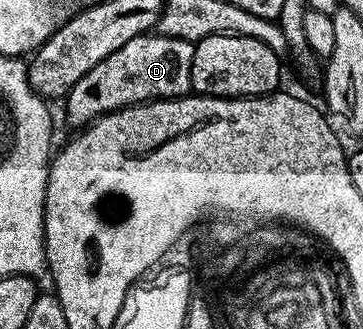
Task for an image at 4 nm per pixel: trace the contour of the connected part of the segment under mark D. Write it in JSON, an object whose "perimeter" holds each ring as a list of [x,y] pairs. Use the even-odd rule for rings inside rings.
{"perimeter":[[[150,32],[140,34],[135,40],[127,40],[119,52],[111,52],[107,60],[102,60],[100,64],[95,64],[79,84],[70,88],[69,93],[63,99],[65,114],[69,117],[69,122],[73,128],[81,128],[93,122],[97,118],[102,118],[104,114],[110,114],[112,110],[121,110],[124,106],[140,104],[146,100],[160,100],[163,98],[179,98],[188,95],[193,90],[191,80],[191,64],[193,63],[194,43],[178,38],[169,38],[165,34]]]}

